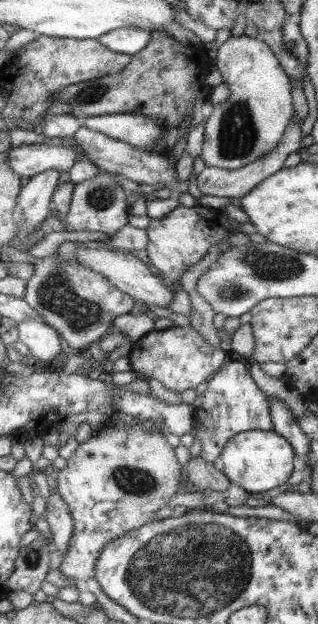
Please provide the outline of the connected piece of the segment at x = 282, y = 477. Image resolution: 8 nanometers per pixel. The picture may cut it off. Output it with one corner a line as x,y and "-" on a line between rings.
247,430
245,433
238,433
226,444
217,463
234,484
247,492
263,493
292,479
294,449
286,438
274,430

